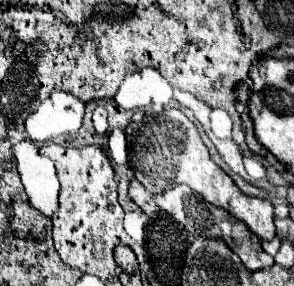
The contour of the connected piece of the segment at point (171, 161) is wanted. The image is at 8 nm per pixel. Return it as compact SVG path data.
M164 109L162 113L142 111L140 119L132 119L126 127L128 137L128 165L134 171L134 177L150 191L160 193L176 185L188 185L200 193L208 203L230 211L236 219L244 221L250 231L260 239L274 239L274 209L268 199L256 199L244 195L238 185L210 159L208 147L202 143L202 137L192 119L188 119L180 109Z

